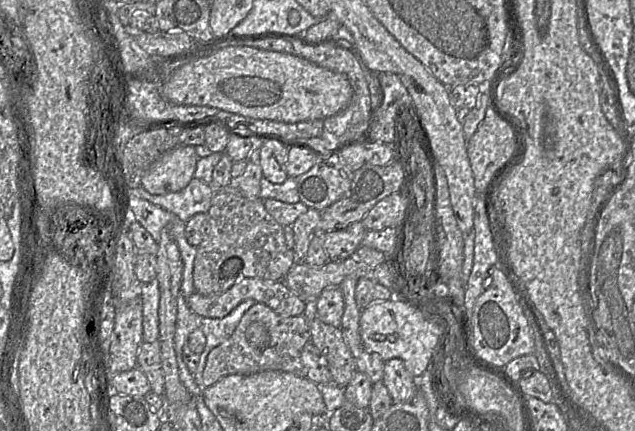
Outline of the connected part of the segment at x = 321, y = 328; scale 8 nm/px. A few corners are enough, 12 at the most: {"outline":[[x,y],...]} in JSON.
{"outline":[[319,318],[310,341],[332,382],[345,388],[357,369],[340,328]]}

